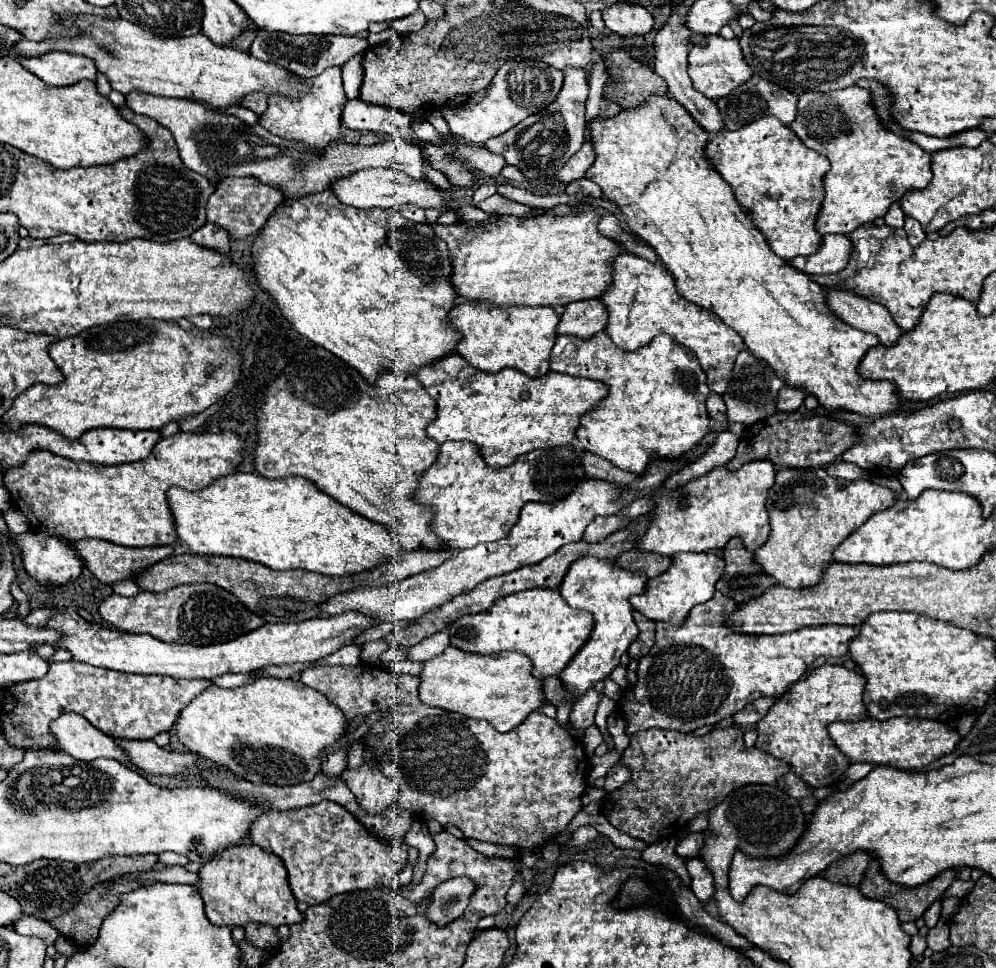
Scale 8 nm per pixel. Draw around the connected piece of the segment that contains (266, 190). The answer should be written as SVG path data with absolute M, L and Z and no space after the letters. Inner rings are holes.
M226 177L226 181L220 181L216 191L210 195L206 205L206 221L214 223L228 231L232 239L248 239L250 235L256 235L270 213L284 201L284 195L270 185L262 185L260 181L246 179L246 177Z

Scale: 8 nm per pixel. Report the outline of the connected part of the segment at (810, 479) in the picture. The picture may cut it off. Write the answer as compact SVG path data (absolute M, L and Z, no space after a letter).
M780 469L776 473L776 481L768 493L766 509L770 513L770 537L766 545L760 545L754 551L754 563L762 567L768 577L774 577L780 585L798 589L798 587L812 587L814 581L820 579L822 569L832 561L834 547L846 539L854 529L858 529L872 513L888 509L894 505L896 495L882 485L874 485L872 481L858 479L838 479L830 477L824 469Z

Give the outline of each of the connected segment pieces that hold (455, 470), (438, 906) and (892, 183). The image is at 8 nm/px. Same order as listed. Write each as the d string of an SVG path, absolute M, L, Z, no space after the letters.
M446 441L440 445L434 465L420 475L414 503L432 507L430 529L442 545L460 551L506 537L526 501L558 501L582 479L586 479L586 475L570 445L532 451L520 455L510 467L492 469L482 461L478 447L472 443Z
M454 877L440 883L432 893L428 919L438 925L446 925L454 921L464 913L472 891L474 891L474 883L466 877Z
M852 85L840 91L830 93L802 93L798 97L798 113L796 119L790 123L790 129L802 139L802 143L820 155L826 155L830 161L830 171L824 175L824 201L820 213L816 217L816 231L820 235L828 233L844 233L850 235L854 229L872 223L878 217L884 217L888 207L898 201L910 189L922 189L930 183L930 153L920 149L914 141L894 135L892 131L884 129L874 113L870 91Z

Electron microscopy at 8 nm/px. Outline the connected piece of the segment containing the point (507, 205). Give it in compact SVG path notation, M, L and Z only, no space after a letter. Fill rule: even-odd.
M492 195L488 197L486 201L482 201L478 205L482 211L486 213L496 213L496 215L516 215L516 217L526 217L528 213L532 213L534 209L528 207L528 205L522 205L522 203L516 203L516 201L510 201L502 195Z

